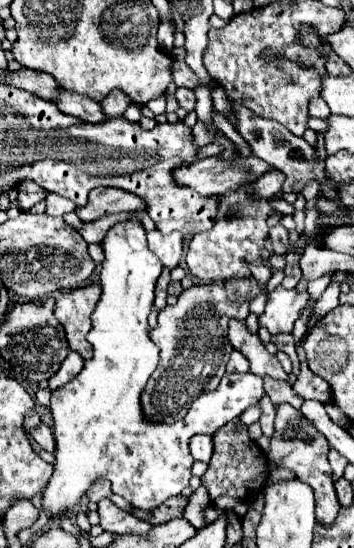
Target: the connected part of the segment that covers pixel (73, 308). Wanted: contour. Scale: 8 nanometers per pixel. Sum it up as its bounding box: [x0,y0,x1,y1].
[55,282,101,358]

